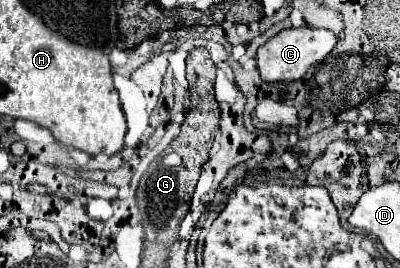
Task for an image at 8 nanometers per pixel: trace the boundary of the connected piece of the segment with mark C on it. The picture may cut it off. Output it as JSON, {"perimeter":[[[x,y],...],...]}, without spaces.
{"perimeter":[[[288,28],[270,38],[264,46],[258,48],[258,70],[264,82],[290,82],[290,80],[300,80],[308,68],[316,62],[322,62],[332,48],[336,46],[336,36],[330,30],[322,28]]]}

